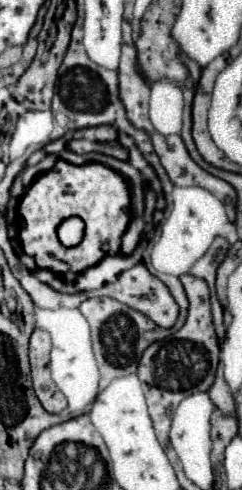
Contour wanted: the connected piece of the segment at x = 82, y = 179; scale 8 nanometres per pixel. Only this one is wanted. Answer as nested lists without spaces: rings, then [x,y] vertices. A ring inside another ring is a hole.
[[[58,159],[54,169],[42,173],[26,189],[18,211],[24,219],[24,227],[20,231],[22,247],[30,257],[34,257],[40,269],[54,273],[82,273],[102,261],[106,255],[118,255],[120,239],[130,223],[130,191],[126,179],[102,163],[72,165]],[[74,215],[86,223],[86,233],[80,245],[64,247],[58,241],[56,229],[64,219]]]

